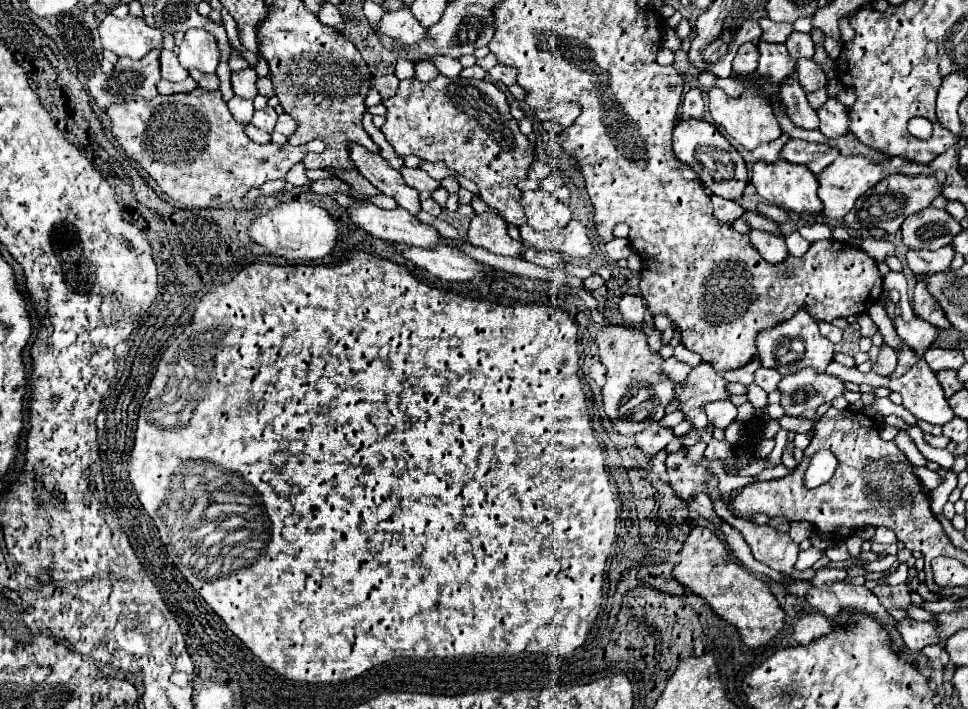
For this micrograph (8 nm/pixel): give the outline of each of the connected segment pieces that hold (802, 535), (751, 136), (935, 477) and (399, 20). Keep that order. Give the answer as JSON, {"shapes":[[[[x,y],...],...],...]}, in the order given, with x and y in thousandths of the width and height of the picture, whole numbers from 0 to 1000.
{"shapes":[[[[822,735],[822,738],[818,738],[816,746],[814,746],[814,755],[816,755],[816,760],[818,760],[822,769],[826,769],[826,766],[829,766],[831,760],[835,760],[839,752],[841,752],[841,743],[839,743],[835,735]]],[[[736,123],[731,128],[731,154],[733,154],[738,173],[742,179],[746,179],[750,185],[750,190],[754,190],[758,199],[762,199],[773,213],[781,210],[785,202],[800,199],[808,190],[806,176],[798,159],[798,148],[793,145],[793,140],[781,134],[781,128],[777,128],[777,126],[769,126],[769,131],[764,137],[752,137],[742,123]]],[[[952,659],[952,667],[955,667],[955,676],[952,676],[952,684],[957,687],[957,690],[967,690],[971,681],[973,681],[973,673],[969,670],[969,667],[965,667],[965,664],[961,664],[959,659]]],[[[419,10],[405,16],[405,18],[397,18],[397,24],[393,30],[393,41],[395,41],[395,47],[413,55],[419,63],[434,61],[434,55],[438,55],[438,44],[440,44],[438,38],[434,38],[434,32],[430,32],[430,24]]]]}

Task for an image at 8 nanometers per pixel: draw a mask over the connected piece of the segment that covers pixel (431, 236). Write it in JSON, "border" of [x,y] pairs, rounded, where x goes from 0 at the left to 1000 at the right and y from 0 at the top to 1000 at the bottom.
{"border":[[[380,283],[360,295],[360,300],[364,315],[368,315],[382,331],[397,340],[419,343],[419,346],[438,348],[438,351],[459,343],[459,334],[450,320],[436,315],[415,292],[407,298],[399,298]]]}

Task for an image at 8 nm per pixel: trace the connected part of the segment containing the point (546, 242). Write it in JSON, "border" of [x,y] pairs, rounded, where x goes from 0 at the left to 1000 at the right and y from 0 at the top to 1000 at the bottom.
{"border":[[[589,312],[581,323],[572,326],[550,326],[545,317],[537,320],[537,331],[543,346],[552,348],[554,354],[574,354],[587,362],[607,362],[612,360],[612,343],[605,329],[605,320],[599,312]]]}

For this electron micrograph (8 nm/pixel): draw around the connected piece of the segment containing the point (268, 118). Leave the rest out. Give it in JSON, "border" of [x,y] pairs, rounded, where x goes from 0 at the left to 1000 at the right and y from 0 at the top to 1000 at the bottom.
{"border":[[[275,151],[273,157],[264,157],[264,159],[262,159],[260,176],[264,176],[264,179],[271,182],[271,185],[281,188],[281,185],[283,185],[283,176],[285,176],[285,168],[287,168],[287,159],[285,159],[281,151]]]}

